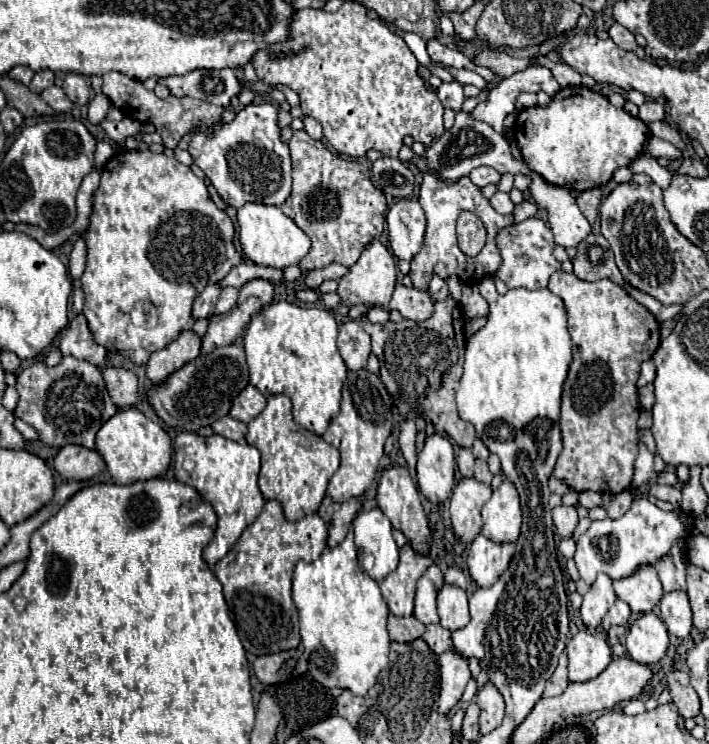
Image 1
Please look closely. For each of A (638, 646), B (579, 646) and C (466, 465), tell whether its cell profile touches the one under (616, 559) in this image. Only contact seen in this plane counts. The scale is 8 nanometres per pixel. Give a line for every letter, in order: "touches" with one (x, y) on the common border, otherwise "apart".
A: apart
B: apart
C: apart

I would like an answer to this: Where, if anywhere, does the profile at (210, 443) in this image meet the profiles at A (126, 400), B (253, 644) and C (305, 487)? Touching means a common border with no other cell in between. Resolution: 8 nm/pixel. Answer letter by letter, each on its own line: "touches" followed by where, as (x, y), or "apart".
A: apart
B: touches (240, 535)
C: touches (259, 470)

